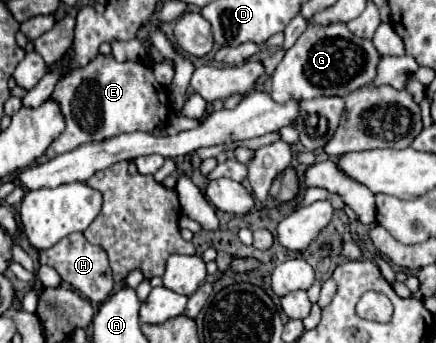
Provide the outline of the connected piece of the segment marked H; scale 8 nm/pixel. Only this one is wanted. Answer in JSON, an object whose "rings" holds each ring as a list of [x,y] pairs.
{"rings":[[[72,233],[72,235],[64,237],[60,243],[56,243],[54,247],[38,251],[38,259],[40,259],[42,265],[50,265],[52,269],[56,269],[58,275],[62,277],[62,281],[70,283],[74,289],[78,289],[92,303],[106,301],[110,297],[112,289],[114,289],[112,271],[110,271],[108,257],[106,257],[104,249],[88,243],[82,233]]]}

